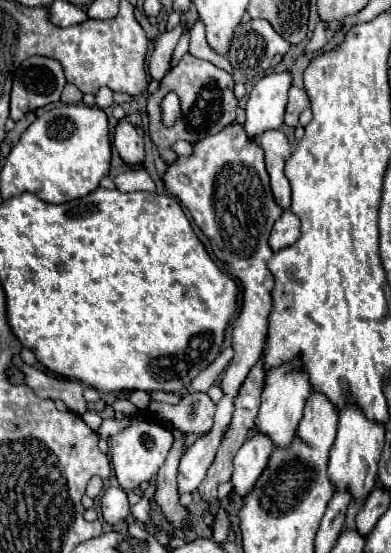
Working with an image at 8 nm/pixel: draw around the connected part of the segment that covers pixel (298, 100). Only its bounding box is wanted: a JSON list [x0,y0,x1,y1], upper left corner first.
[284,88,310,126]

